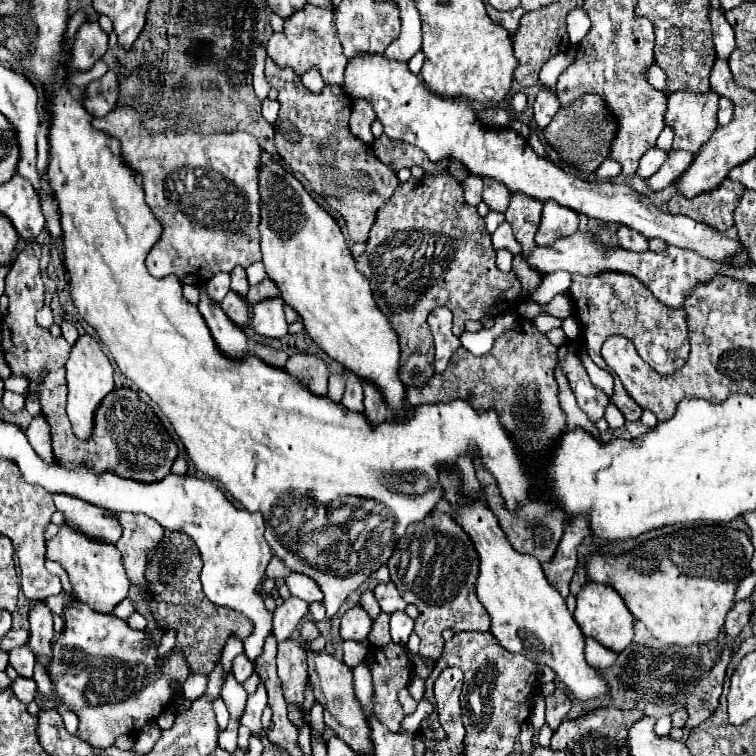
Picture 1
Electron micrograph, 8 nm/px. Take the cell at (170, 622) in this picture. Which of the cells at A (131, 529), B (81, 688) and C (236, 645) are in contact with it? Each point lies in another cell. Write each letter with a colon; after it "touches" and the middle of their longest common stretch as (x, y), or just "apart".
A: touches (148, 562)
B: touches (184, 659)
C: touches (226, 642)

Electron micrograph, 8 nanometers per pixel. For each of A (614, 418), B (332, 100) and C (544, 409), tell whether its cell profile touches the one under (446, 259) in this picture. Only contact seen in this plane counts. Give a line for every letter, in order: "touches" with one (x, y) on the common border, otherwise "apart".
A: apart
B: touches (379, 209)
C: touches (421, 385)

